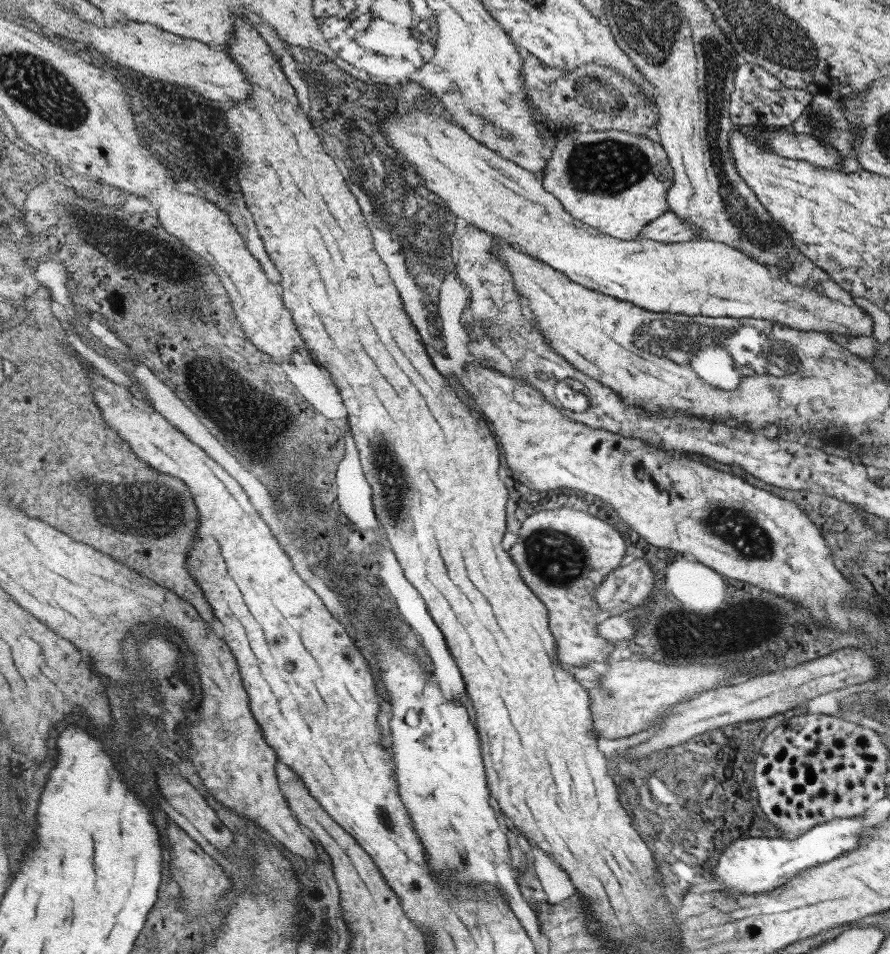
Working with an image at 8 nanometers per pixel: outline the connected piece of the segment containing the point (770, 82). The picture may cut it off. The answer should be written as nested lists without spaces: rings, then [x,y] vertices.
[[[740,62],[734,72],[734,87],[728,96],[728,117],[735,125],[762,125],[765,128],[788,128],[812,101],[812,92],[783,86],[764,68]]]

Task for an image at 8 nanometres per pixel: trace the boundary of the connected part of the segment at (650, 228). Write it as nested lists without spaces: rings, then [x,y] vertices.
[[[669,210],[662,217],[651,221],[639,238],[667,243],[689,242],[696,238],[697,233],[698,228],[687,224],[676,212]]]

